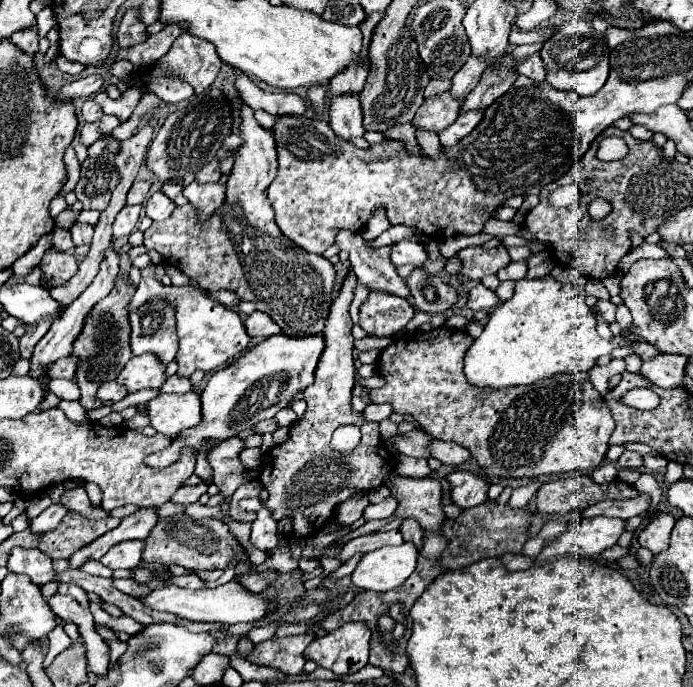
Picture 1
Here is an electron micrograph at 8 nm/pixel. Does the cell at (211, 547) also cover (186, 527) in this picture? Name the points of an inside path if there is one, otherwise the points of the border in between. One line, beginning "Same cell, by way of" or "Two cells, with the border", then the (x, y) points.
Same cell, by way of (201, 533)

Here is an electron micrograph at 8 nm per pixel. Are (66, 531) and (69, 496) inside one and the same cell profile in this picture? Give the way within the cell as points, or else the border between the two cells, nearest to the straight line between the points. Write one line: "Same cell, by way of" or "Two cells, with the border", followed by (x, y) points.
Two cells, with the border (69, 512), (73, 511), (76, 513), (80, 513), (80, 515), (82, 515), (84, 518), (87, 518), (90, 521), (102, 520), (103, 518), (109, 516)

